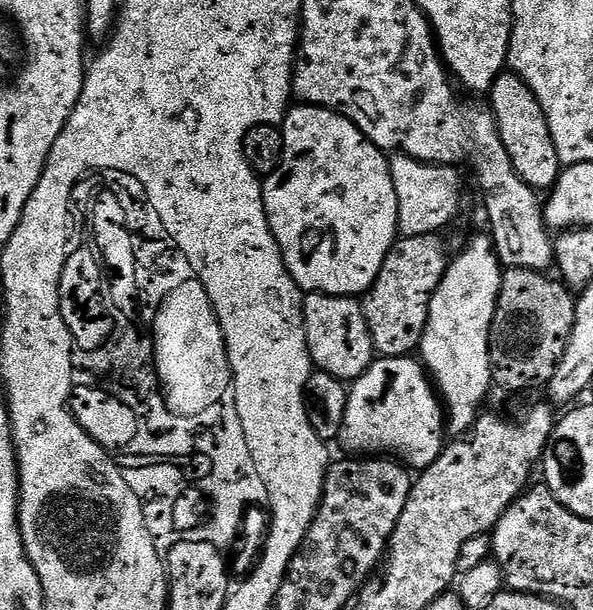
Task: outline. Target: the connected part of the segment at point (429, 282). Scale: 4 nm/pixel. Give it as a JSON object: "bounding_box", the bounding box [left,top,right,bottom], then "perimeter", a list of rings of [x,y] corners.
{"bounding_box":[364,234,451,359],"perimeter":[[[440,234],[398,238],[379,277],[364,296],[365,320],[378,356],[399,359],[412,356],[420,348],[429,321],[429,302],[451,262],[441,238]]]}

